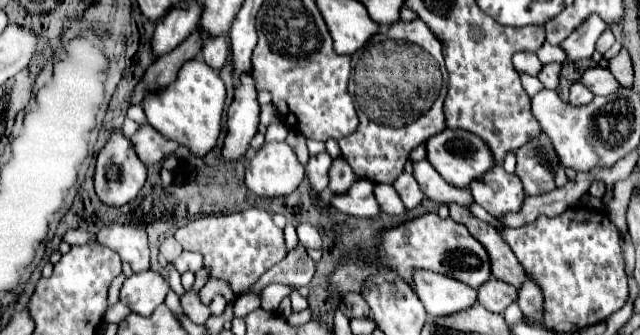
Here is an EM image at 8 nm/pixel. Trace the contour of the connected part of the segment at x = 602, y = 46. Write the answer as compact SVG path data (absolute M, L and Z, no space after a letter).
M607 28L607 30L599 36L599 40L597 40L597 52L599 52L599 54L605 54L605 52L613 46L613 42L615 42L615 36L613 36L613 32Z

